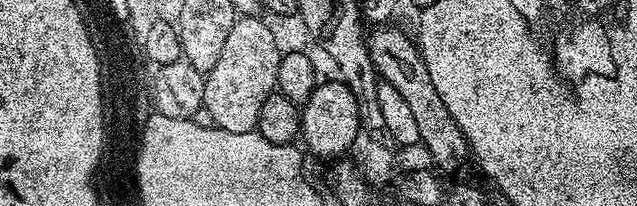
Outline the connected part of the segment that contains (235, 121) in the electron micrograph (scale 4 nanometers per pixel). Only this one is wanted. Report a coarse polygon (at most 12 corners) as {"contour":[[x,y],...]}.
{"contour":[[260,17],[237,18],[204,80],[215,126],[250,133],[281,53]]}

